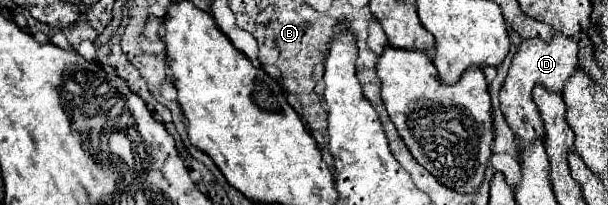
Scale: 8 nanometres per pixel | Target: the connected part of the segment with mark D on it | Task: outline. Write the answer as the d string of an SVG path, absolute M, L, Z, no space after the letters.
M554 31L552 41L544 43L540 39L528 39L528 41L520 41L518 51L512 59L506 83L500 91L500 109L506 117L506 123L510 125L510 129L516 135L516 141L520 147L528 147L528 143L532 143L532 139L542 139L544 137L544 121L538 113L538 107L532 99L532 91L536 85L542 85L546 91L552 93L562 93L564 83L568 81L568 75L572 75L572 71L578 65L578 45L560 35L558 31Z

